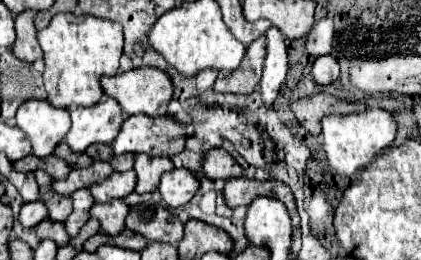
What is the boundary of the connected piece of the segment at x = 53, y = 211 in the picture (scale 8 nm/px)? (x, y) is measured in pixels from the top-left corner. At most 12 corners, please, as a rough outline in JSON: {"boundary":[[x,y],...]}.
{"boundary":[[34,172],[40,186],[40,202],[48,208],[48,220],[64,222],[72,212],[68,196],[52,190],[52,178]]}

